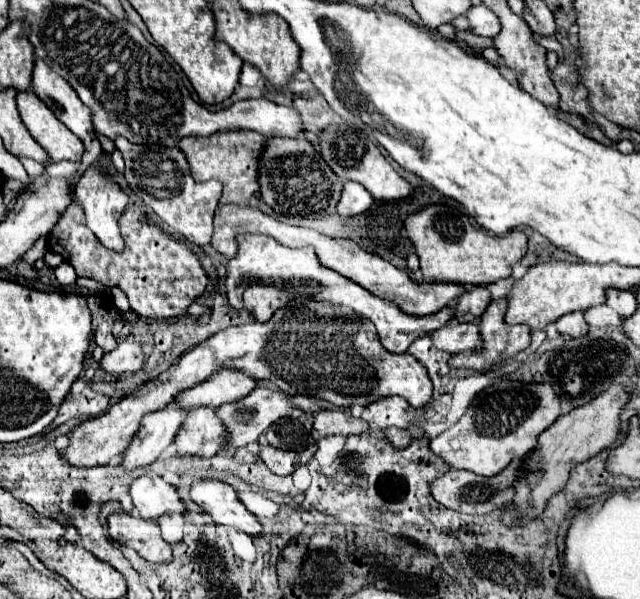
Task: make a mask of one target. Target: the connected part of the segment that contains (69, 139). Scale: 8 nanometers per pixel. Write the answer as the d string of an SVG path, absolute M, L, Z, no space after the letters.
M32 93L16 95L20 117L30 135L48 151L52 161L78 161L84 155L82 141L54 117L54 113Z

